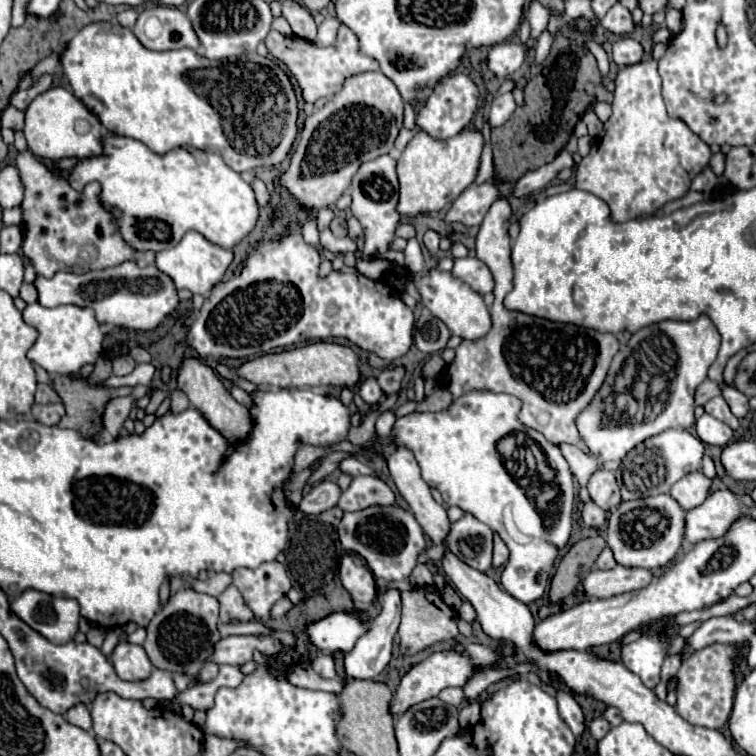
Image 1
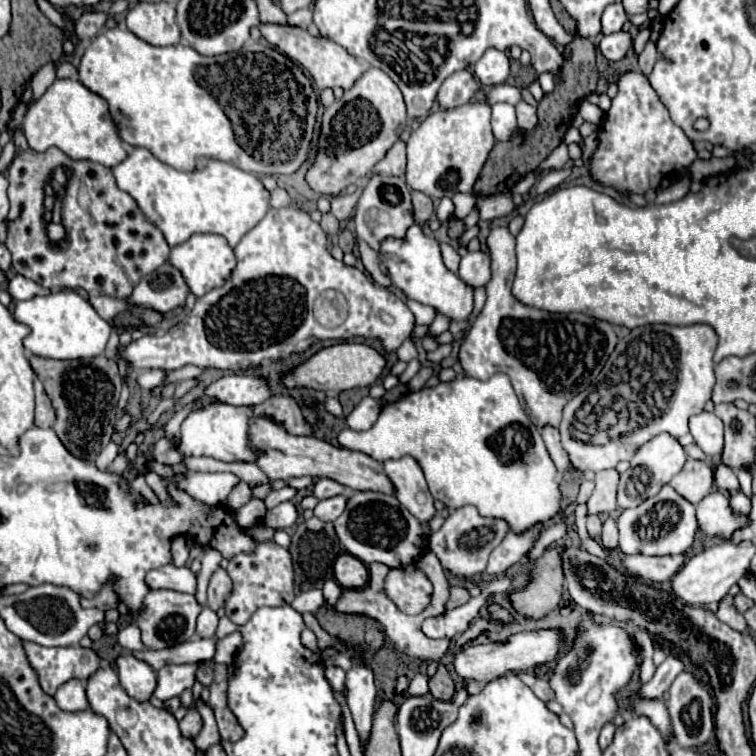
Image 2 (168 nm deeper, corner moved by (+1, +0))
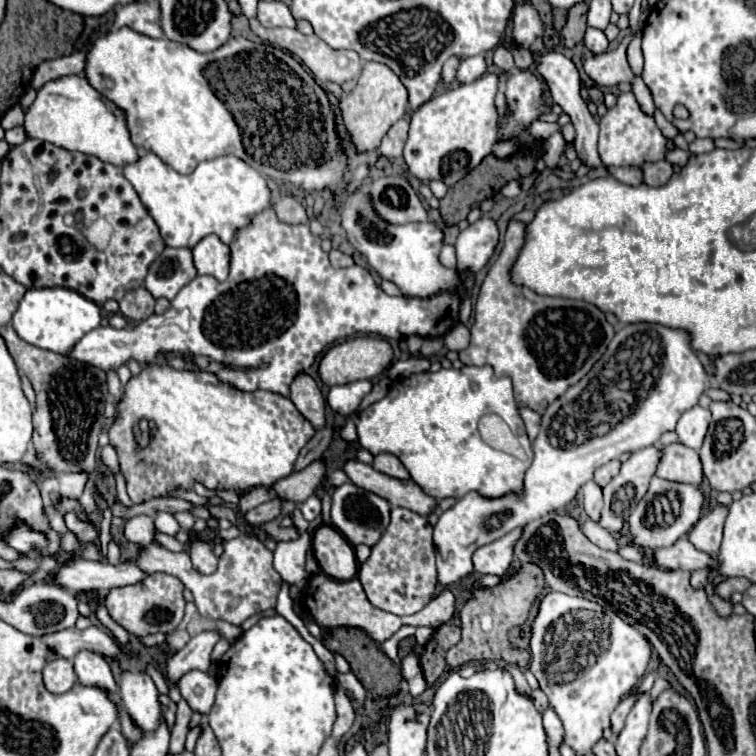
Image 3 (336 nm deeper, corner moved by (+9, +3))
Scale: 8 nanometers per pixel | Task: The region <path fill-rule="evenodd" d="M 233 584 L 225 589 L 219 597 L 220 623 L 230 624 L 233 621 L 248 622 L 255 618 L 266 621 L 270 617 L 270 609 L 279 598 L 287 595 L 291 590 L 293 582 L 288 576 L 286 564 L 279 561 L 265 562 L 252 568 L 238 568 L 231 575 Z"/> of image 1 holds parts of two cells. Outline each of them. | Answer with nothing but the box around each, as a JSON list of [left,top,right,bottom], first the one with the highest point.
[[231,561,293,621],[216,585,255,624]]

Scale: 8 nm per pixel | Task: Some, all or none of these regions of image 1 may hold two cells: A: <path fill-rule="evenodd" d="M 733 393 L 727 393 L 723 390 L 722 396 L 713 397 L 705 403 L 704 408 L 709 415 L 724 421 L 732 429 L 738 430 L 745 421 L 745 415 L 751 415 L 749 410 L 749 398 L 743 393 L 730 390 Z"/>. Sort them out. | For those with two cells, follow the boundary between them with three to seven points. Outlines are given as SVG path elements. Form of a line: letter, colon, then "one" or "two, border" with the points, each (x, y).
A: two, border (722, 395), (729, 410), (742, 421)

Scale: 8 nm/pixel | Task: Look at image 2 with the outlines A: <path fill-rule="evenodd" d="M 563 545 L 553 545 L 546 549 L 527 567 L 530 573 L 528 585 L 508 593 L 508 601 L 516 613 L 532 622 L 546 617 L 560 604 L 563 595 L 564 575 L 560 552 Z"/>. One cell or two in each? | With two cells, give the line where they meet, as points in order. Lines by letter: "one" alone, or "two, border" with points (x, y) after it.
A: one

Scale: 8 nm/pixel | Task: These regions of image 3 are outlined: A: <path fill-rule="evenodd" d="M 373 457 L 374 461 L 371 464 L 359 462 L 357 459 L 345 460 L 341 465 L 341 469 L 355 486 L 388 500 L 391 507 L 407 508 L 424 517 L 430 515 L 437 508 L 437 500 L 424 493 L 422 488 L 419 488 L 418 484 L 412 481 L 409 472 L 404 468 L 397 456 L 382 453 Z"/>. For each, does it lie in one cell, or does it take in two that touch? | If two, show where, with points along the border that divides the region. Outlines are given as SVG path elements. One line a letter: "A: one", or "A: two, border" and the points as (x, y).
A: two, border (370, 465), (392, 477), (410, 479)

